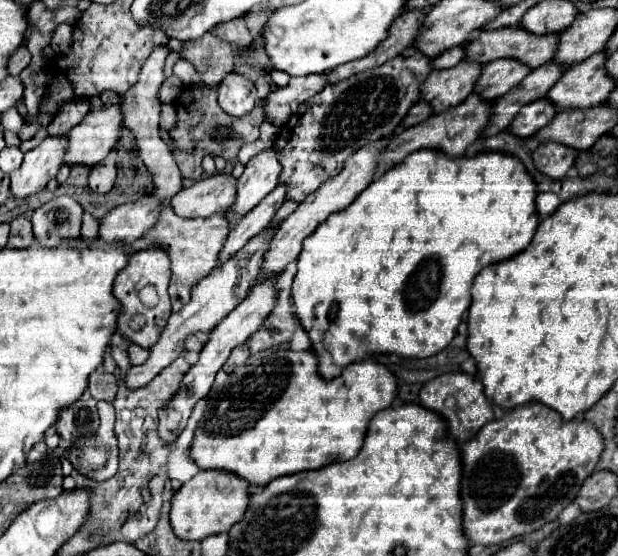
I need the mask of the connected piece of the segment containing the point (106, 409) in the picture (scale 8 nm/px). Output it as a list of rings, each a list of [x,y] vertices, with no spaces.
[[[99,401],[97,411],[99,411],[99,439],[107,439],[107,445],[111,447],[111,459],[113,459],[113,457],[117,457],[117,437],[113,433],[115,409],[111,403]]]

